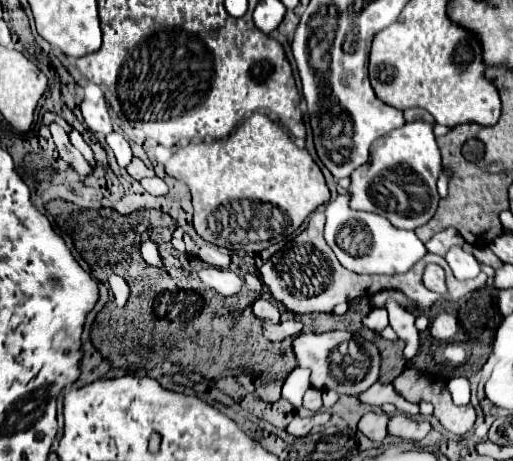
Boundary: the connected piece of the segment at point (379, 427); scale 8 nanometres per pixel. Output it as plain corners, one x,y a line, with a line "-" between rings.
366,413
360,423
358,423
358,429
370,437
372,441
376,443
382,443
386,437
388,437
388,421
390,417
388,415
378,415
378,413

